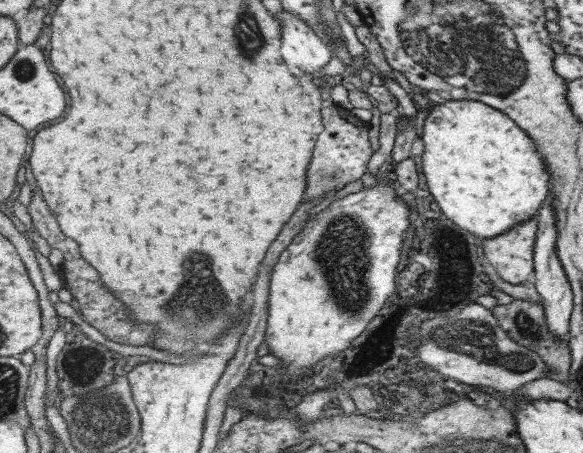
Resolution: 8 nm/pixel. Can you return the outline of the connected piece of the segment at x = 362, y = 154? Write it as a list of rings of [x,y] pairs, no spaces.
[[[333,104],[321,108],[320,117],[323,129],[314,144],[312,158],[306,168],[306,188],[302,202],[320,198],[326,190],[337,190],[348,182],[358,180],[366,171],[366,163],[372,153],[366,135],[368,125],[356,120],[350,111]]]

